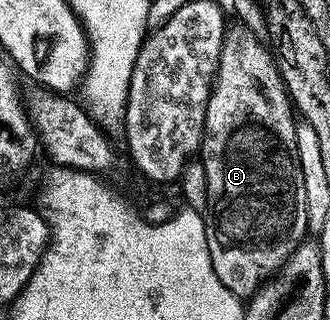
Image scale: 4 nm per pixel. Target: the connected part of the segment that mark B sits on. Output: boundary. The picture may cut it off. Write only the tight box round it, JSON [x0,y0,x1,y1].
[198,22,309,298]

